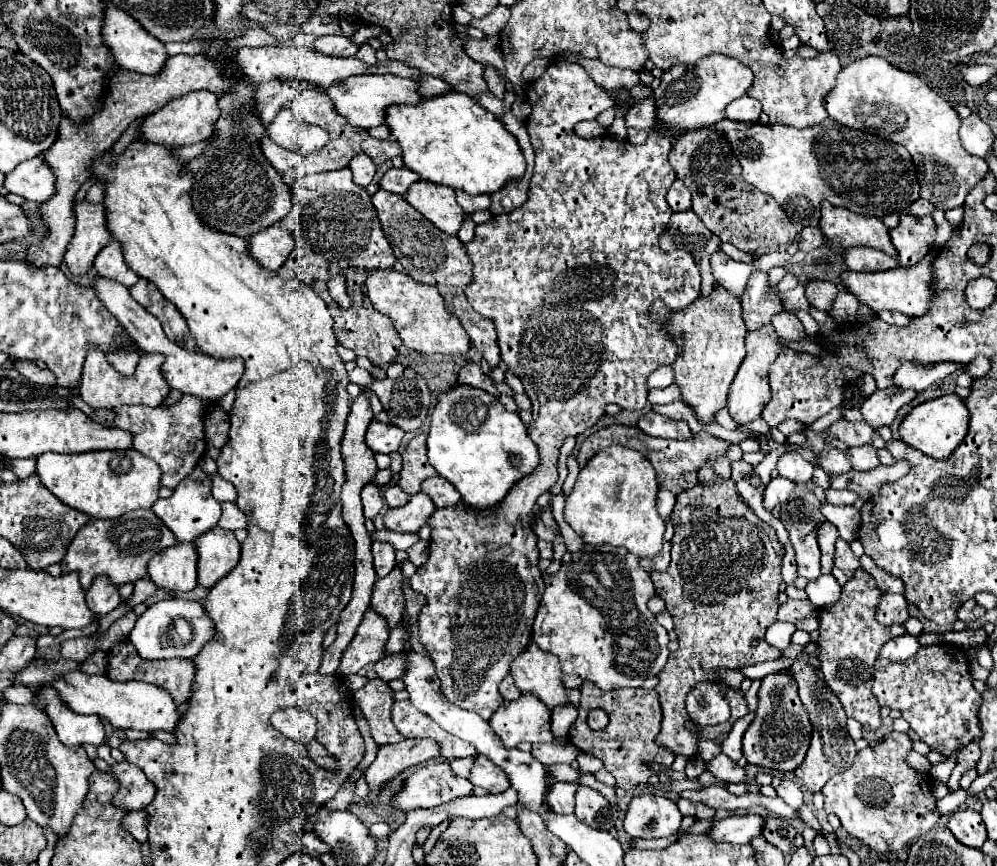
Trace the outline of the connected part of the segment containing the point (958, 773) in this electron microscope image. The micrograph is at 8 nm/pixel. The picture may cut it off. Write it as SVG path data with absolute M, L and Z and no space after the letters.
M972 742L962 750L960 755L961 756L956 757L955 767L952 770L948 782L946 783L946 786L950 792L955 792L960 788L958 781L967 769L976 767L977 762L981 757L981 750L978 743Z

